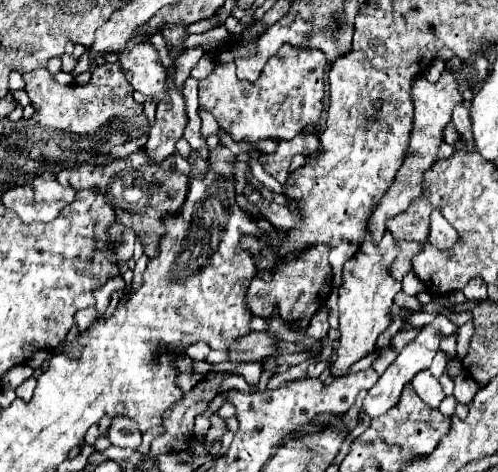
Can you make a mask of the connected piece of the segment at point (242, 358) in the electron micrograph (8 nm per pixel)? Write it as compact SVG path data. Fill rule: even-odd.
M250 332L248 336L242 336L242 340L236 340L228 348L228 360L230 362L260 362L272 352L276 352L276 346L268 334Z

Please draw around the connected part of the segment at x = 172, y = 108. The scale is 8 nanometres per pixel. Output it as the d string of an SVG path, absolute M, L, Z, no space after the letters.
M168 78L170 88L170 104L158 104L156 108L156 124L150 130L150 138L146 142L146 152L150 160L162 162L170 154L174 154L174 144L182 138L182 132L188 124L184 96L176 92L174 78Z

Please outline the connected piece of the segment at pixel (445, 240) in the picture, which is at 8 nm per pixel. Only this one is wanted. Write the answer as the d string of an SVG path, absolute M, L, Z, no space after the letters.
M432 212L432 224L430 224L430 242L436 248L450 248L452 242L458 238L456 232L450 228L450 224L446 224L446 220L442 218L440 212Z

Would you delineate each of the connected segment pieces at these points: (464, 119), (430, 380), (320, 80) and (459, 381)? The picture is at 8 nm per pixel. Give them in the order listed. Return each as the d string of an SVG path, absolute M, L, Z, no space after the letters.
M456 106L452 110L452 124L460 132L460 136L472 146L472 130L470 130L470 118L468 118L468 108L466 106Z
M428 370L426 372L420 372L418 376L414 376L412 388L432 408L438 408L440 402L444 400L444 392L440 388L440 382Z
M256 38L252 40L234 40L232 44L224 44L218 48L214 56L214 70L208 78L200 80L198 90L200 90L200 106L206 108L218 122L220 130L228 132L232 140L242 140L256 144L258 140L272 138L272 140L292 140L296 134L300 134L306 126L312 126L320 120L320 114L324 110L324 98L326 98L326 76L328 76L328 60L322 50L308 50L300 48L296 50L294 46L282 46L264 66L260 78L256 82L248 80L238 80L234 72L234 62L236 58L244 56L254 56L256 52Z
M462 372L462 374L458 374L456 378L454 378L454 398L456 396L460 396L460 400L458 402L462 402L462 404L468 404L470 402L470 394L474 394L478 390L478 384L470 378L470 374L468 372Z

